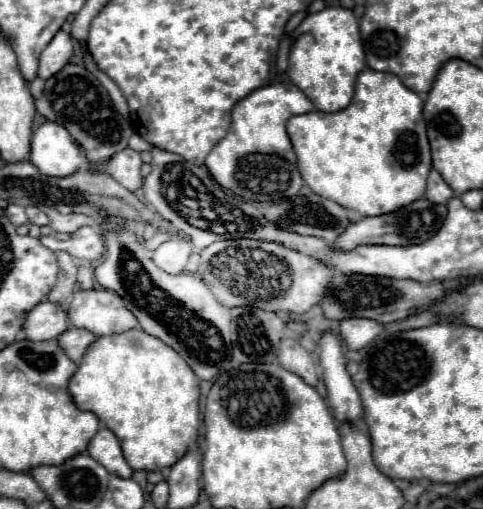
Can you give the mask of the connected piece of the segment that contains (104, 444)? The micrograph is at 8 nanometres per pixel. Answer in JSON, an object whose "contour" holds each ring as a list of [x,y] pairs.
{"contour":[[[101,428],[89,448],[87,448],[89,456],[95,458],[101,466],[105,466],[111,474],[117,474],[121,478],[131,478],[133,470],[131,466],[125,462],[123,458],[123,452],[121,452],[121,446],[119,446],[119,440],[115,438],[115,434],[109,430],[109,428]]]}

